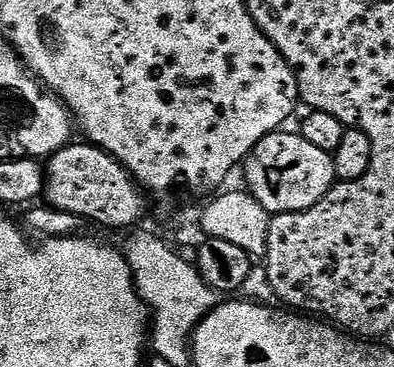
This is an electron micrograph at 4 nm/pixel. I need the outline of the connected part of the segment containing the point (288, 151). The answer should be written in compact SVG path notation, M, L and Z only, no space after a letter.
M279 131L269 133L256 147L246 156L244 170L246 169L245 188L265 207L271 215L275 213L299 213L305 209L312 208L336 183L336 167L334 158L328 151L320 151L308 139L302 137L301 132L286 133Z

